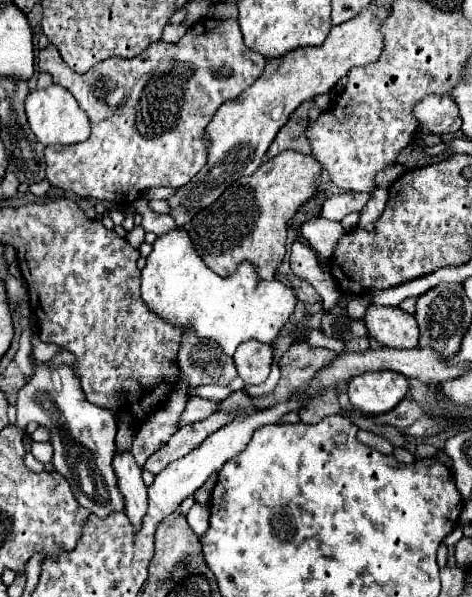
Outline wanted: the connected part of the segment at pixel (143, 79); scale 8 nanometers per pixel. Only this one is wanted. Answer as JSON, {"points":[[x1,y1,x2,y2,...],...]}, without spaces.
{"points":[[203,19,189,27,179,43,155,41,141,55,133,59,111,57,97,63,87,73,75,73,59,55,57,47,49,43,39,51,39,69,53,77,53,83,71,91,79,107,91,121,91,137,75,145,49,145,45,149,47,181,53,187,73,191,79,197,133,203,143,191,151,187,187,185,207,163,207,137,205,127,215,111,229,99,237,99,265,69,265,57,251,51,243,43,237,19]]}

